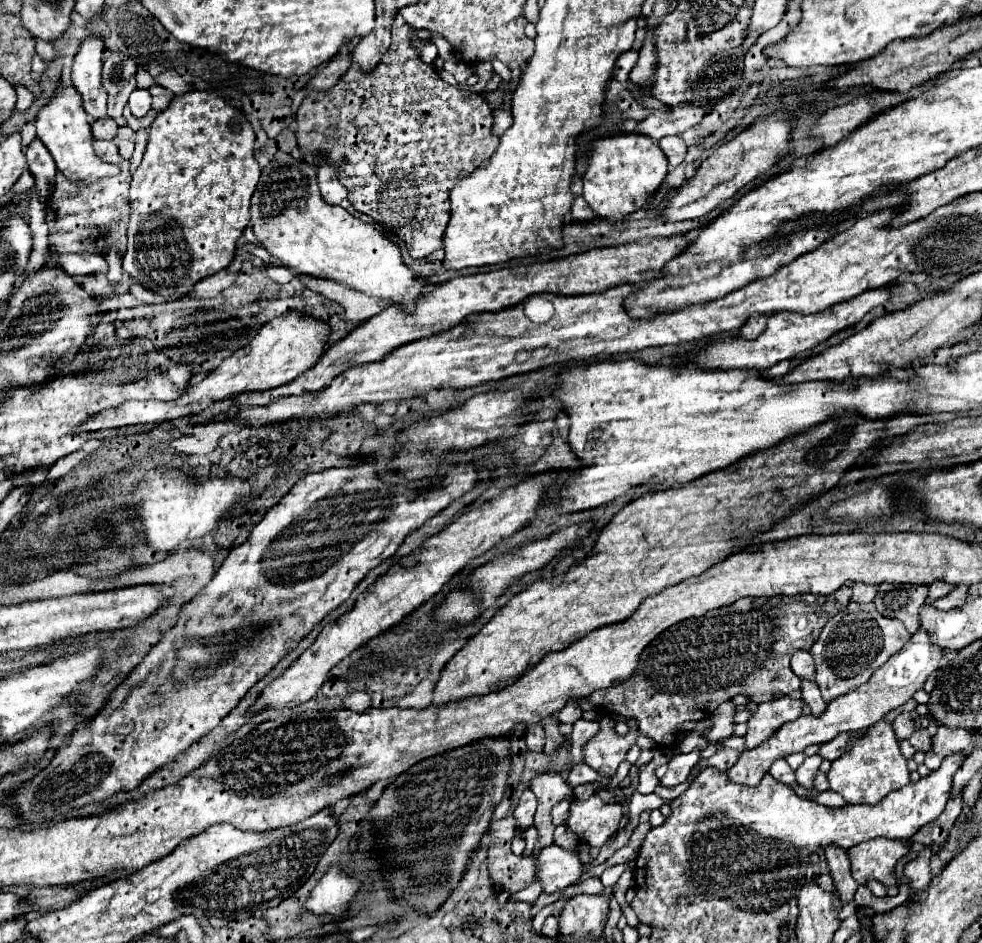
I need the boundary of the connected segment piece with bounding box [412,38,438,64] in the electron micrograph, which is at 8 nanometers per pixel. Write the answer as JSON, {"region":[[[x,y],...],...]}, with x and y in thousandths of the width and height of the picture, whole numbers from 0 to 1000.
{"region":[[[426,40],[420,41],[420,47],[426,52],[430,65],[433,67],[441,67],[446,58],[446,54],[441,45],[433,45]]]}

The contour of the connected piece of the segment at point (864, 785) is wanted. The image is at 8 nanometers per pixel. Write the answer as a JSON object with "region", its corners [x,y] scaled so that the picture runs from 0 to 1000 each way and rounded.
{"region":[[[896,765],[894,769],[888,769],[886,773],[880,775],[880,782],[874,782],[868,786],[862,794],[859,801],[855,801],[843,820],[845,835],[855,841],[862,852],[872,854],[872,852],[882,852],[882,854],[892,854],[898,849],[906,839],[919,837],[919,832],[927,830],[927,815],[923,805],[916,799],[914,784],[910,786],[910,773],[906,765]]]}

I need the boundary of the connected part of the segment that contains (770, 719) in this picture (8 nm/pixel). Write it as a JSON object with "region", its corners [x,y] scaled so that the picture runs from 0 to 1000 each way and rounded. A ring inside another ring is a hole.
{"region":[[[794,739],[792,743],[776,745],[772,754],[762,765],[762,777],[758,779],[760,794],[772,792],[780,782],[784,782],[796,767],[811,765],[817,756],[817,743]]]}

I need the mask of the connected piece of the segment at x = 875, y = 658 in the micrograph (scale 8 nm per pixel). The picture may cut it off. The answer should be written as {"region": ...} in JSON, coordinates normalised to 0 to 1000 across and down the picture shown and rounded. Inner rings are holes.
{"region":[[[866,639],[857,650],[851,650],[837,667],[833,680],[827,684],[827,697],[831,701],[831,724],[835,726],[837,739],[847,743],[866,731],[876,729],[882,724],[888,714],[900,705],[910,692],[914,692],[927,671],[919,663],[919,659],[910,659],[898,654],[890,639]]]}

